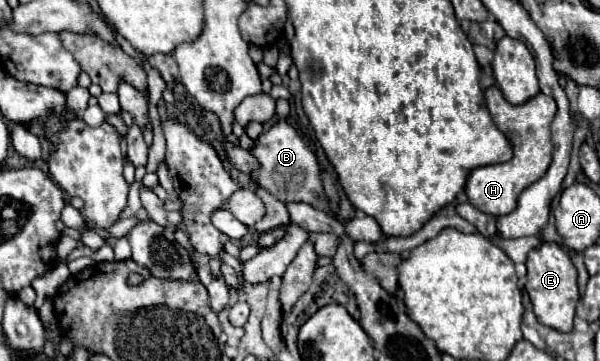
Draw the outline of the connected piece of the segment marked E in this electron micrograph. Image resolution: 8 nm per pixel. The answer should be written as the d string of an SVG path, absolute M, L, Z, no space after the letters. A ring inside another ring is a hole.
M542 243L528 253L528 275L526 275L526 291L530 295L534 313L540 323L548 327L556 327L558 331L570 331L576 301L578 285L576 285L576 267L572 265L568 253L558 243Z

